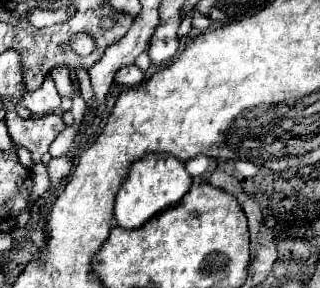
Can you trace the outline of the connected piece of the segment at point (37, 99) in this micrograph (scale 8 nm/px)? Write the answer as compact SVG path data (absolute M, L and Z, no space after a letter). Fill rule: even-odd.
M51 75L45 77L45 85L47 87L39 87L37 91L27 93L19 103L25 105L31 113L35 115L45 115L45 113L53 113L55 109L59 109L61 105L61 97L57 95L57 89L51 87Z

